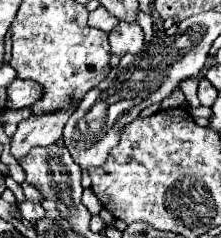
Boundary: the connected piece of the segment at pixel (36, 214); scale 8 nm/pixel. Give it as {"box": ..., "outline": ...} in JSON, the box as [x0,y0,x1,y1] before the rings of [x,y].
{"box":[18,200,44,222],"outline":[[[24,200],[24,202],[20,202],[20,204],[18,204],[18,208],[20,208],[22,216],[24,216],[26,220],[30,220],[30,222],[38,220],[38,218],[44,214],[44,208],[42,208],[42,204],[40,204],[40,202]]]}

